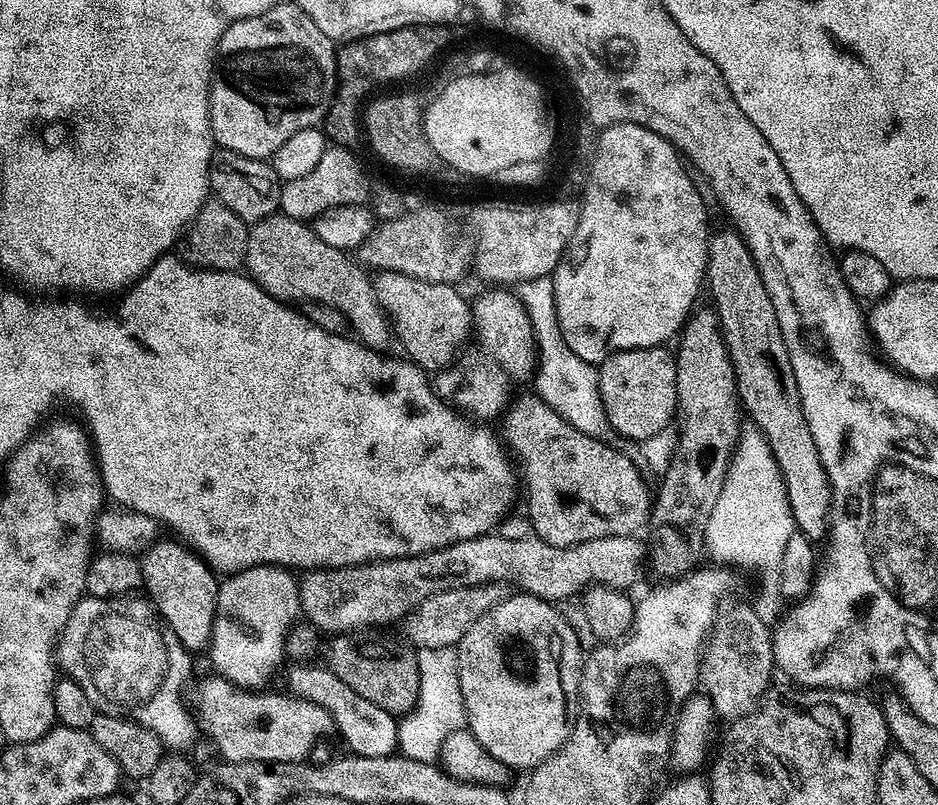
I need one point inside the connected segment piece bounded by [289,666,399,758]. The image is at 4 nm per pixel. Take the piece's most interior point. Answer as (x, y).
(369, 731)

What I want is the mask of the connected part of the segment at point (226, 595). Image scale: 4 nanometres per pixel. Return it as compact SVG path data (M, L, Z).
M255 564L253 568L225 575L216 589L216 617L210 641L215 675L243 690L267 689L272 675L279 670L280 663L286 660L284 640L300 615L300 585L289 569L270 564Z

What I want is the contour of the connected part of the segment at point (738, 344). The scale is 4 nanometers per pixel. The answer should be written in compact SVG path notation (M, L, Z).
M735 230L720 232L708 242L708 270L706 288L712 291L716 302L716 310L720 314L719 325L722 337L732 359L732 369L736 372L736 393L743 409L752 415L755 427L768 439L772 453L780 466L784 478L786 494L790 502L790 510L794 514L797 529L803 532L812 542L823 541L828 528L828 513L832 510L832 483L828 481L826 470L822 466L822 458L818 454L818 446L814 446L814 434L810 434L810 426L804 417L802 402L798 394L798 382L794 378L794 370L790 366L790 354L786 350L786 342L782 338L782 330L778 326L778 318L774 306L770 302L770 294L756 269L754 258L746 246L740 233Z

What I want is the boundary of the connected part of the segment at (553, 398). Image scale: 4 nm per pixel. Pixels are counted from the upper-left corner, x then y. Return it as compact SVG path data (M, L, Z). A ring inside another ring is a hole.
M543 276L527 280L525 284L519 285L518 295L528 310L532 329L536 331L538 367L534 373L535 395L545 400L567 424L574 426L574 430L587 432L590 438L600 440L603 444L619 445L622 437L616 433L614 426L610 426L610 418L606 418L606 410L602 406L599 371L578 358L578 354L574 354L574 350L566 346L566 338L562 338L551 279Z

